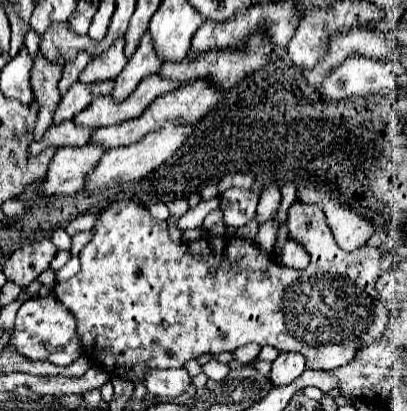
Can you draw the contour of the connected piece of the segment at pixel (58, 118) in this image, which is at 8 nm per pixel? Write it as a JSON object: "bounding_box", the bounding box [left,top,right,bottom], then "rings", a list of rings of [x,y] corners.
{"bounding_box":[54,81,114,123],"rings":[[[98,81],[98,83],[74,83],[66,95],[62,95],[62,101],[56,107],[54,123],[64,123],[68,119],[74,119],[80,111],[84,111],[90,101],[98,95],[110,95],[114,89],[114,81]]]}

